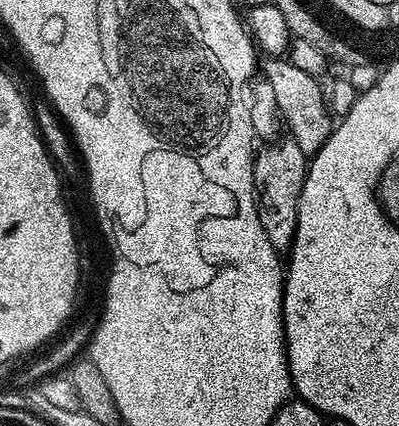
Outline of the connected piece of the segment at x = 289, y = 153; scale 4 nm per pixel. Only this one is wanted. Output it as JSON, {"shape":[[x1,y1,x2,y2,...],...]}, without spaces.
{"shape":[[291,138,274,139,256,149,253,157,253,194,257,197,259,226,267,234,271,246,278,253,288,253,297,239,299,218,299,194,307,171,307,154]]}

